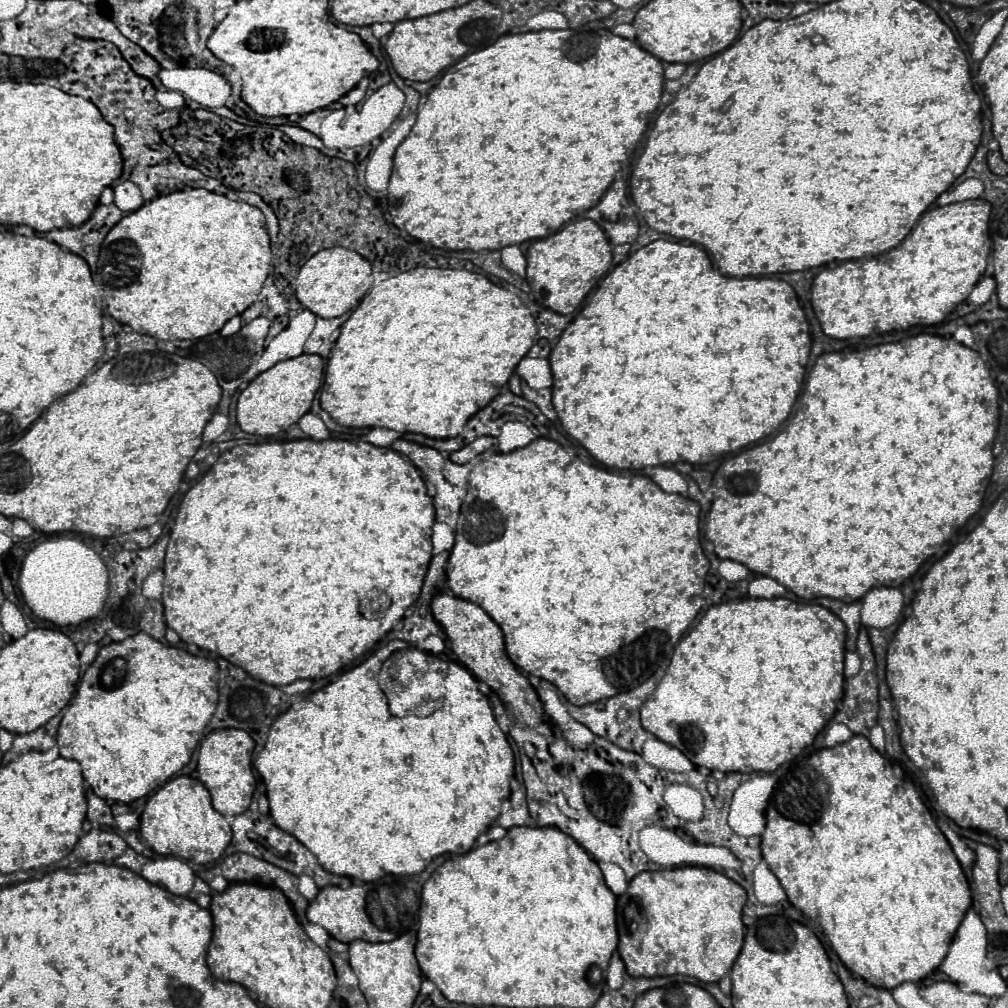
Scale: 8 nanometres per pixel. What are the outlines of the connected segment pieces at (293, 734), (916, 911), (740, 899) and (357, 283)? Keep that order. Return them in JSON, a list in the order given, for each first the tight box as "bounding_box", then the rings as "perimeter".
[{"bounding_box":[254,640,514,882],"perimeter":[[[392,640],[384,648],[376,650],[366,662],[362,662],[360,666],[354,666],[352,670],[340,674],[336,680],[332,680],[322,690],[306,694],[288,712],[278,716],[278,720],[274,722],[274,726],[270,730],[270,738],[266,742],[266,748],[262,750],[262,754],[254,762],[256,770],[260,772],[260,776],[264,778],[266,786],[268,786],[270,816],[276,822],[276,826],[280,830],[296,836],[296,840],[300,840],[300,844],[304,844],[310,852],[314,852],[326,872],[332,872],[332,874],[338,874],[338,876],[350,876],[350,878],[364,880],[364,882],[382,878],[384,874],[414,876],[414,874],[420,874],[430,864],[430,860],[440,856],[440,854],[462,856],[464,852],[470,852],[478,834],[484,832],[498,818],[502,802],[510,796],[510,780],[512,780],[512,774],[514,774],[514,752],[508,746],[506,736],[498,728],[498,722],[494,718],[494,712],[488,706],[488,700],[480,694],[478,680],[460,664],[454,664],[454,662],[450,664],[450,670],[448,670],[448,676],[446,676],[444,688],[442,688],[444,706],[440,710],[436,710],[432,716],[428,716],[428,718],[420,718],[420,716],[396,718],[388,712],[386,698],[378,688],[378,674],[380,674],[380,668],[382,668],[384,660],[394,650],[400,650],[404,646],[406,644],[400,642],[400,640]]]},{"bounding_box":[760,734,972,990],"perimeter":[[[854,734],[852,740],[836,746],[836,748],[818,750],[810,758],[796,756],[796,758],[788,760],[772,776],[774,776],[774,790],[772,790],[770,804],[766,810],[766,830],[762,834],[760,850],[762,850],[762,858],[766,860],[768,868],[778,876],[782,888],[786,890],[788,900],[798,910],[808,914],[822,928],[822,932],[830,940],[832,948],[836,950],[836,954],[840,956],[844,966],[870,986],[892,990],[902,982],[908,982],[908,980],[918,982],[918,980],[926,978],[930,972],[934,972],[940,966],[940,962],[944,960],[960,920],[972,908],[972,894],[970,894],[970,886],[968,886],[964,868],[960,866],[952,846],[948,844],[946,836],[942,834],[932,812],[926,808],[919,790],[912,782],[908,782],[904,778],[904,770],[896,762],[886,760],[876,748],[872,748],[872,744],[866,736]]]},{"bounding_box":[616,866,746,984],"perimeter":[[[682,866],[682,868],[664,868],[664,870],[654,870],[654,872],[642,872],[638,874],[626,888],[624,894],[616,898],[616,930],[618,930],[618,954],[624,960],[624,968],[628,976],[644,976],[644,978],[656,978],[656,976],[673,976],[681,974],[694,978],[700,984],[720,982],[732,968],[734,960],[738,958],[742,950],[742,908],[746,904],[746,892],[730,878],[724,874],[710,870],[710,868],[698,868],[698,866]]]},{"bounding_box":[294,246,372,318],"perimeter":[[[334,246],[328,250],[320,250],[300,268],[294,295],[312,314],[320,318],[338,318],[358,306],[358,302],[372,288],[372,282],[372,268],[358,252],[354,252],[352,248]]]}]

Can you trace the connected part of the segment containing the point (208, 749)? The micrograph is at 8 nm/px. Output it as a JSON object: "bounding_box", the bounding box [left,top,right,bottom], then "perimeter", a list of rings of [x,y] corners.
{"bounding_box":[198,728,254,816],"perimeter":[[[236,728],[214,730],[202,740],[202,746],[198,752],[198,778],[208,788],[212,796],[212,806],[224,816],[242,814],[250,806],[252,792],[254,792],[254,786],[252,786],[254,774],[250,770],[252,750],[254,750],[254,740],[248,736],[248,732],[236,730]]]}

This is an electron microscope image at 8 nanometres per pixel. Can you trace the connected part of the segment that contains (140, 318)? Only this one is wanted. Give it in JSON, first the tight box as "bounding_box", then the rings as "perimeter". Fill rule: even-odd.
{"bounding_box":[94,188,275,340],"perimeter":[[[186,188],[186,190],[178,190],[178,192],[170,192],[170,194],[162,194],[156,196],[154,200],[148,200],[146,204],[142,204],[138,210],[130,212],[128,216],[124,216],[104,238],[102,246],[100,246],[100,254],[98,254],[98,264],[94,270],[94,280],[100,286],[104,300],[108,304],[108,312],[112,314],[112,318],[116,318],[122,324],[128,324],[132,330],[140,332],[140,334],[150,334],[162,340],[176,340],[176,338],[204,338],[212,332],[218,332],[232,316],[242,314],[246,308],[250,308],[267,277],[274,272],[275,255],[272,250],[268,228],[266,228],[266,218],[264,214],[244,202],[236,202],[230,200],[226,196],[214,194],[214,192],[206,192],[206,190],[196,190],[196,188]]]}

